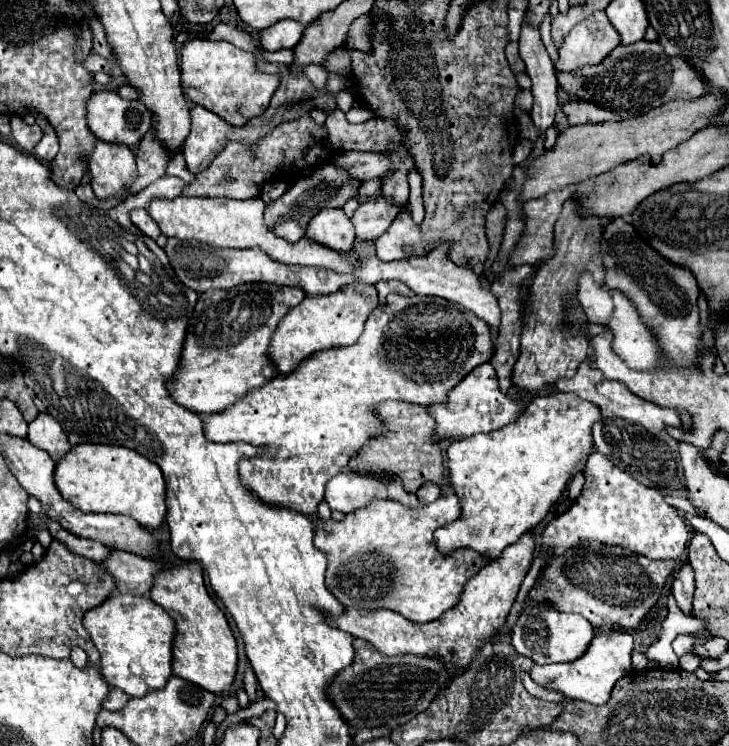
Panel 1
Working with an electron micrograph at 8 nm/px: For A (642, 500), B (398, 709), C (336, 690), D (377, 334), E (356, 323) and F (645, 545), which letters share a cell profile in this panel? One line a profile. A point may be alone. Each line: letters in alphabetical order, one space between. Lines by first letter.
A F
B C
D
E

